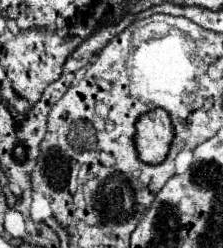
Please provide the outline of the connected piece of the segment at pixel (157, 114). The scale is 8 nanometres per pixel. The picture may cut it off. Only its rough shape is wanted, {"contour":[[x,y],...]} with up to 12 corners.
{"contour":[[164,109],[136,121],[134,145],[140,161],[162,163],[174,137]]}

